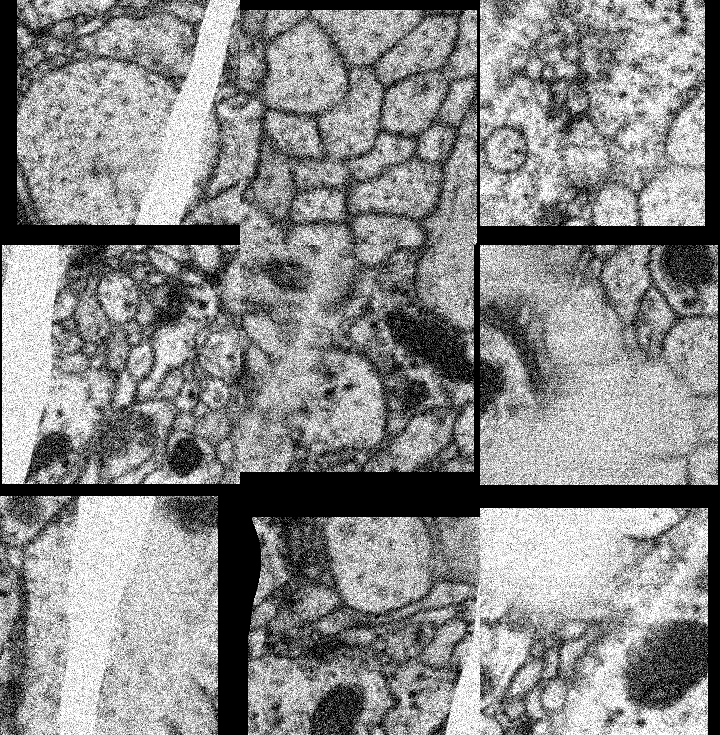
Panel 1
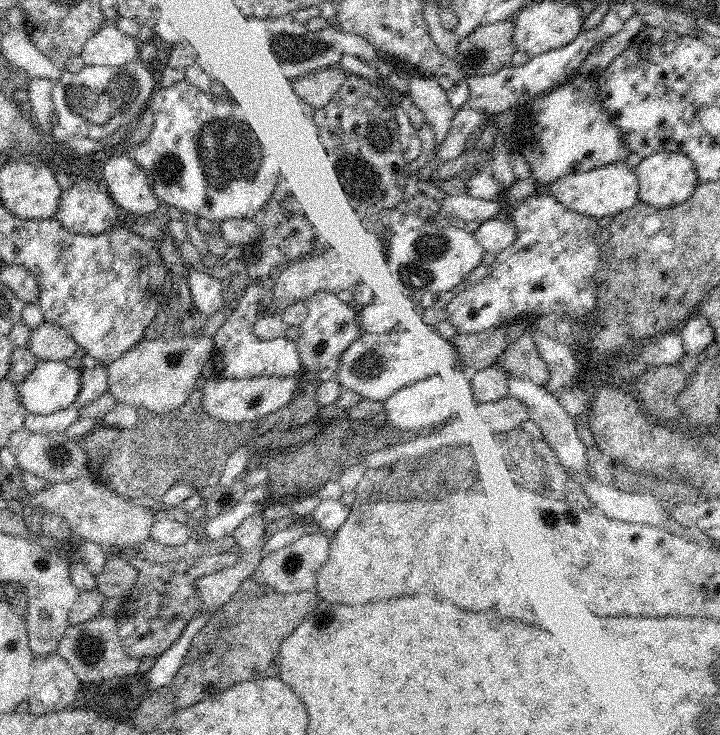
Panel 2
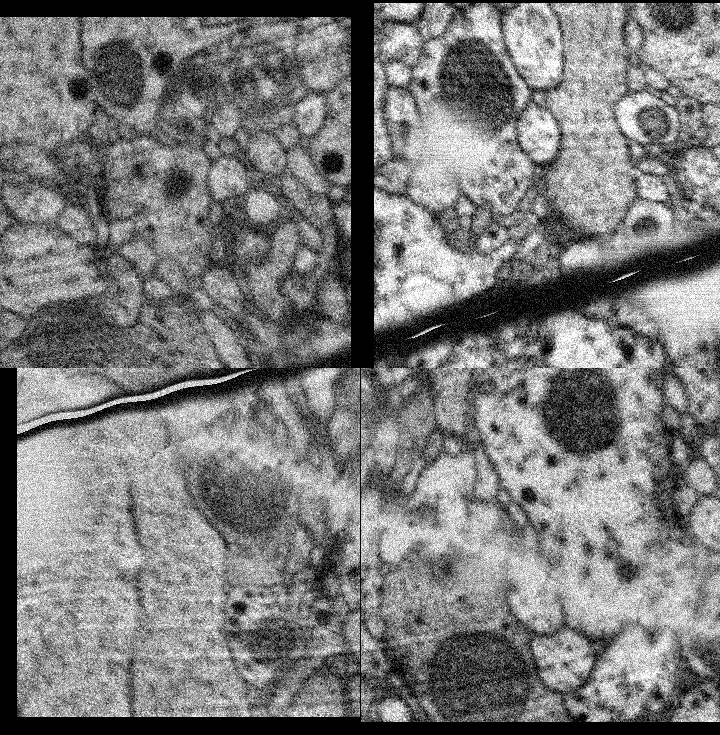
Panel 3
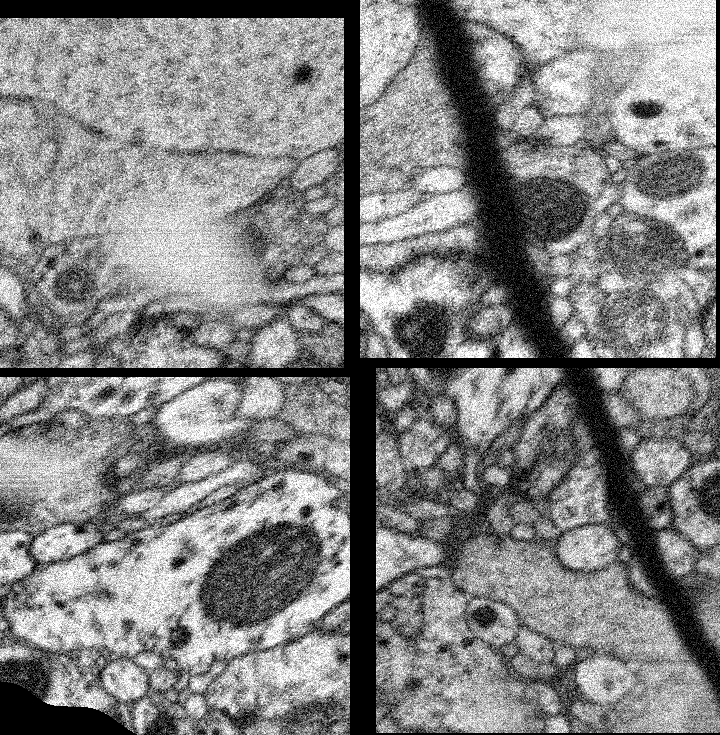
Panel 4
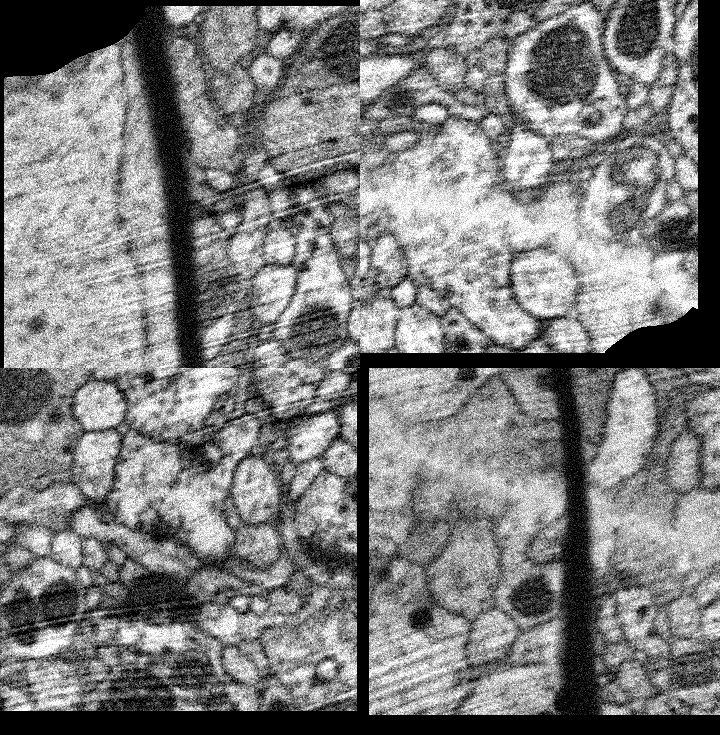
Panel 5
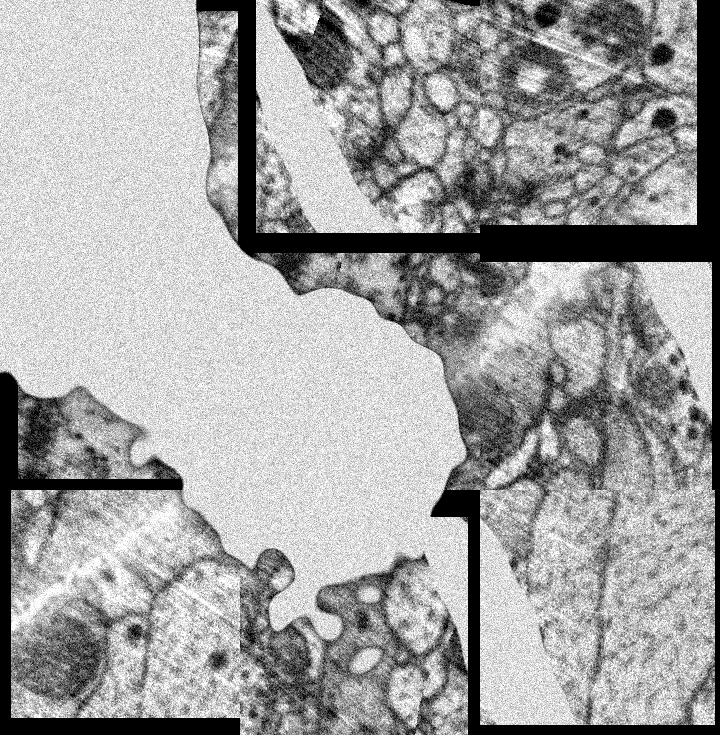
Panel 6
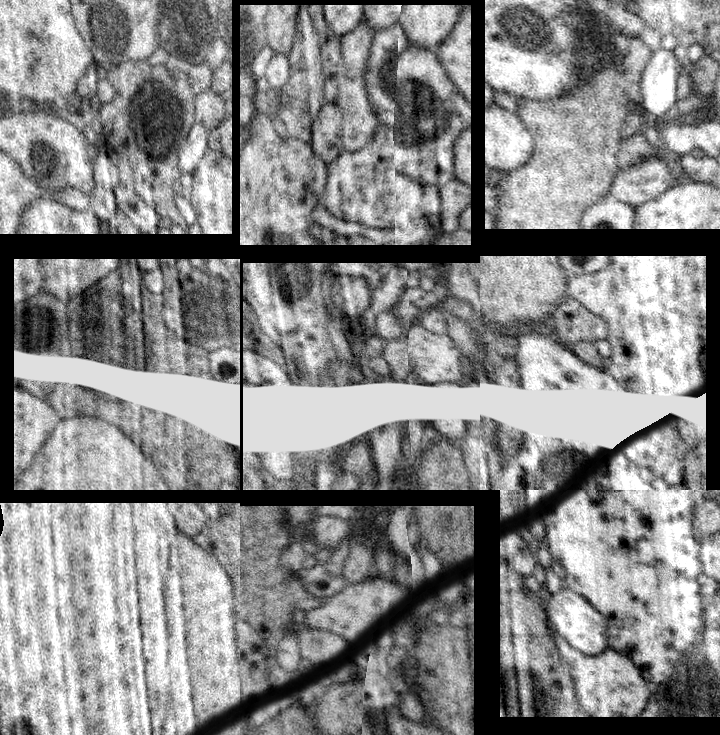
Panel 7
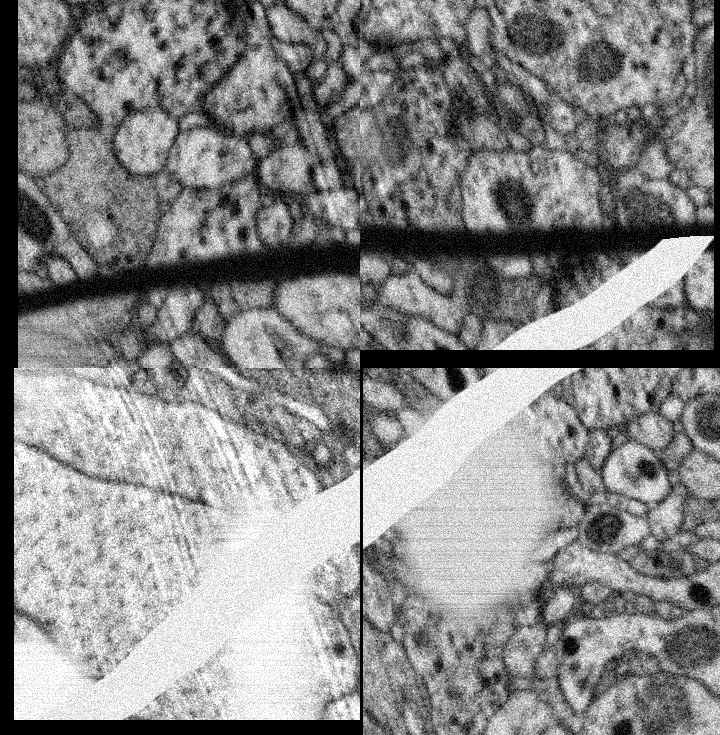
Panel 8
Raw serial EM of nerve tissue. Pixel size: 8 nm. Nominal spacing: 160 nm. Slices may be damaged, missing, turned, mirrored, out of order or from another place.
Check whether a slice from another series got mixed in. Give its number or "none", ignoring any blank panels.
1

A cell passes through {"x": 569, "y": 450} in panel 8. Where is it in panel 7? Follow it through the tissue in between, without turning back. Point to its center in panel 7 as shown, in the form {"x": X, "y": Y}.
{"x": 299, "y": 103}

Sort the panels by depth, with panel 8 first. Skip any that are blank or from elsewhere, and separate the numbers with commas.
8, 2, 5, 6, 3, 4, 7

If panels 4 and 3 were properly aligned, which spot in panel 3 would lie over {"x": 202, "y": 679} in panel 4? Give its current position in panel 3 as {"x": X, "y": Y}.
{"x": 694, "y": 430}

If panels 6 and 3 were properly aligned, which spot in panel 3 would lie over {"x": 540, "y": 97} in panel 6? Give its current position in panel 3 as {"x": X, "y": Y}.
{"x": 181, "y": 132}

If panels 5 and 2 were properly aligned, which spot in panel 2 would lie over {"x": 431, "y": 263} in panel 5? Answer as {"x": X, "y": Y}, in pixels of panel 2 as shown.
{"x": 65, "y": 300}

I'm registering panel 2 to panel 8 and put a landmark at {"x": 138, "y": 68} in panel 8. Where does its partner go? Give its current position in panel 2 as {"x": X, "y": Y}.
{"x": 692, "y": 124}

